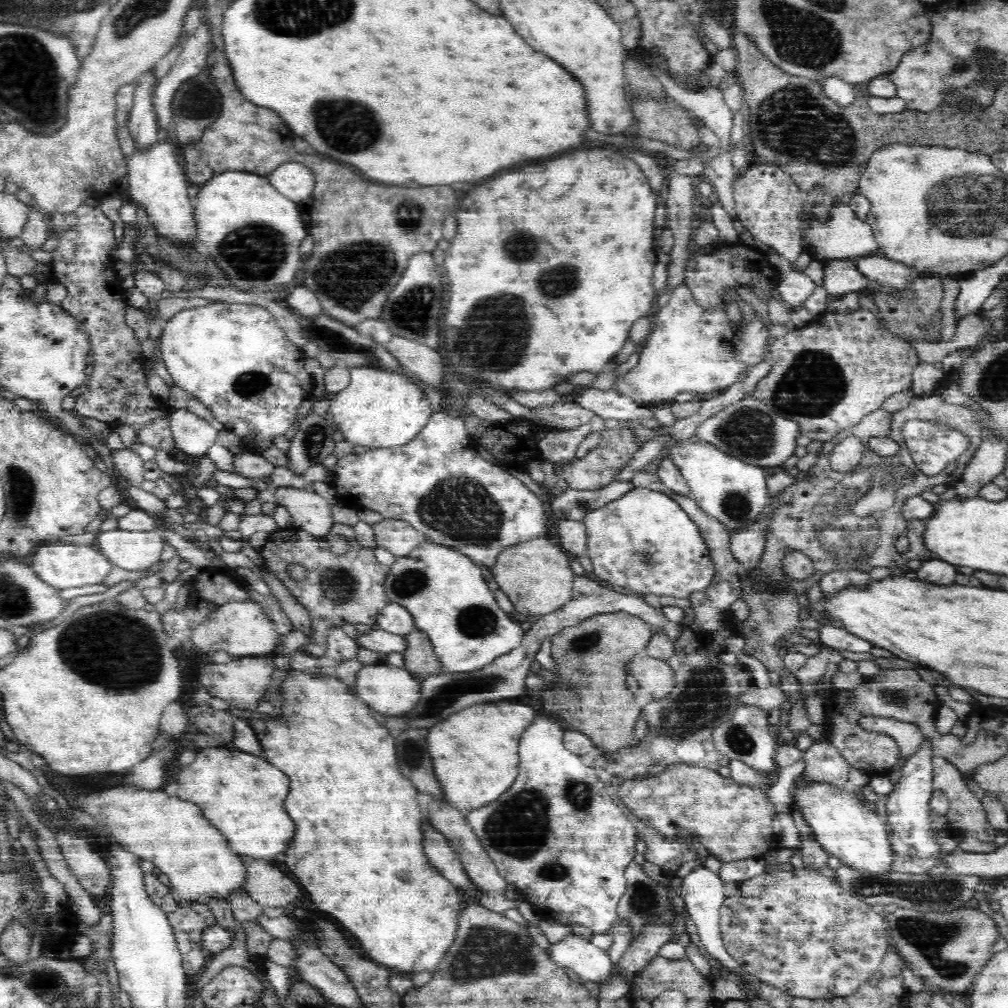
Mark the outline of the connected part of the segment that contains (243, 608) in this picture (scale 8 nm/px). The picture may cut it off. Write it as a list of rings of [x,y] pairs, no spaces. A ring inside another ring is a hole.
[[[248,596],[240,601],[226,601],[225,604],[216,606],[208,618],[193,630],[191,639],[195,648],[206,653],[225,648],[235,657],[272,655],[277,652],[278,632],[274,620],[266,614],[266,608]]]

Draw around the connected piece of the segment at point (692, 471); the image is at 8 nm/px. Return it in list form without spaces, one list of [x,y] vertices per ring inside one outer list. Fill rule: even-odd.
[[[697,440],[673,444],[669,448],[669,456],[689,484],[691,491],[687,496],[696,502],[708,518],[716,520],[728,533],[735,534],[736,531],[754,527],[764,516],[769,490],[768,475],[764,473],[763,467],[745,464],[717,450],[715,446]]]

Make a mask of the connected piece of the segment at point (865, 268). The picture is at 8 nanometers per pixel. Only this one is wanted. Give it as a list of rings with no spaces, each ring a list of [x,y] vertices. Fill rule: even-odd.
[[[870,254],[852,259],[856,269],[870,282],[882,281],[883,284],[904,285],[915,276],[904,264],[897,264],[878,254]]]

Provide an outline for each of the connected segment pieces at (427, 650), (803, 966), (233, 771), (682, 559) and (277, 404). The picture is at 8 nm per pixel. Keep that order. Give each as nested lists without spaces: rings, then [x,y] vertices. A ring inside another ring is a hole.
[[[412,628],[407,634],[408,646],[403,651],[405,668],[416,677],[423,679],[426,675],[441,672],[440,661],[436,658],[430,637],[422,628]]]
[[[779,845],[768,850],[764,855],[760,856],[766,869],[758,876],[752,876],[739,884],[739,891],[736,895],[726,897],[720,908],[720,929],[724,946],[730,956],[744,968],[749,974],[757,977],[760,981],[769,982],[782,990],[786,990],[789,994],[794,996],[808,996],[808,997],[832,997],[832,996],[848,996],[849,993],[855,992],[856,988],[864,982],[872,972],[876,972],[882,956],[886,953],[887,947],[891,942],[890,929],[885,920],[884,914],[878,914],[872,911],[871,905],[859,899],[859,897],[852,896],[842,884],[837,880],[833,881],[828,877],[822,875],[821,872],[812,869],[794,868],[790,863],[792,851],[786,851]]]
[[[227,746],[198,750],[192,764],[178,770],[176,795],[196,803],[202,815],[227,840],[235,853],[275,861],[283,857],[296,824],[284,808],[288,775],[254,753]]]
[[[634,487],[606,506],[589,512],[583,521],[588,534],[585,554],[592,561],[593,576],[604,584],[642,596],[653,593],[686,599],[692,592],[706,590],[713,583],[714,563],[704,539],[696,523],[682,510],[672,494]]]
[[[214,301],[206,306],[186,308],[174,314],[162,325],[159,357],[175,385],[186,391],[188,396],[200,399],[224,428],[245,438],[244,447],[262,451],[268,449],[276,435],[287,435],[296,425],[298,408],[311,397],[310,376],[304,369],[306,356],[288,340],[275,318],[262,306],[236,302]]]

